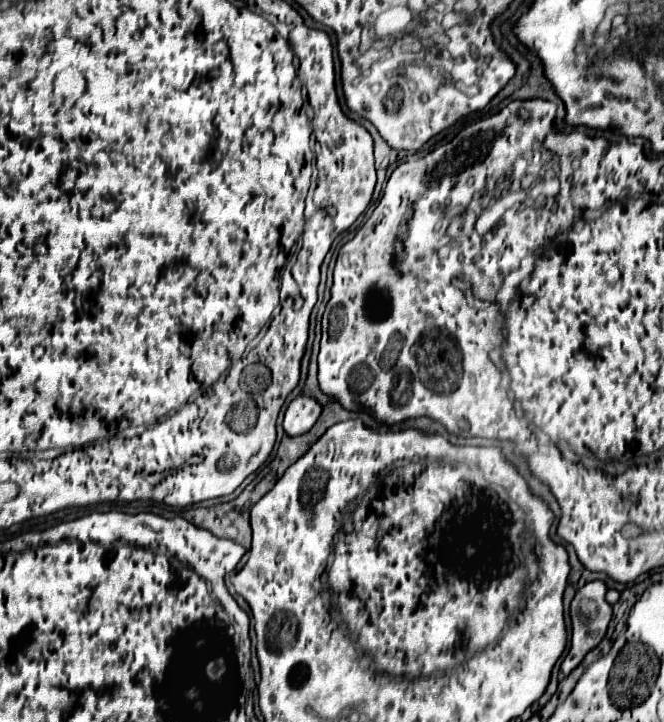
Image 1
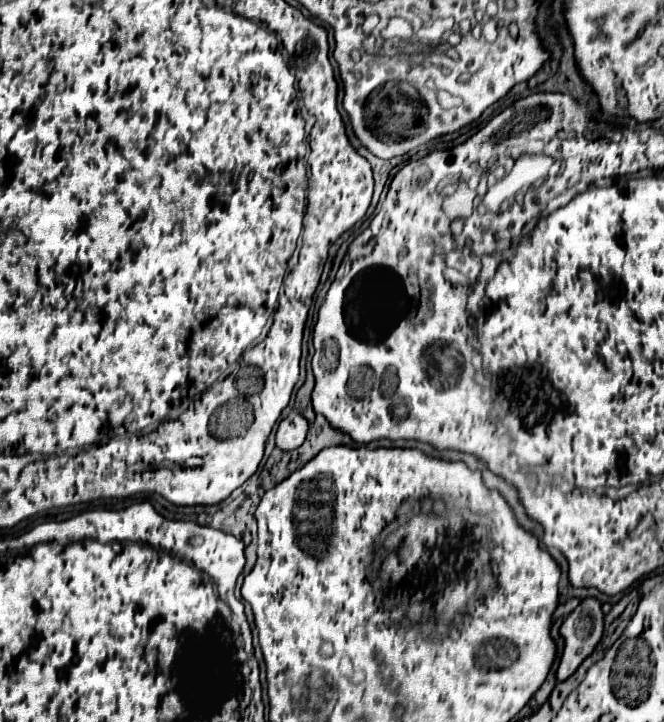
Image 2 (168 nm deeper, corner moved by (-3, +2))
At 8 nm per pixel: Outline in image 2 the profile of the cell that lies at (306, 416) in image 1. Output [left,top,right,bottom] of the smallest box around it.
[276,411,308,451]

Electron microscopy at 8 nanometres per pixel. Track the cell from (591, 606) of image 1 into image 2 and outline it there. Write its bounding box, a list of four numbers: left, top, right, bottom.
[556,599,604,681]

